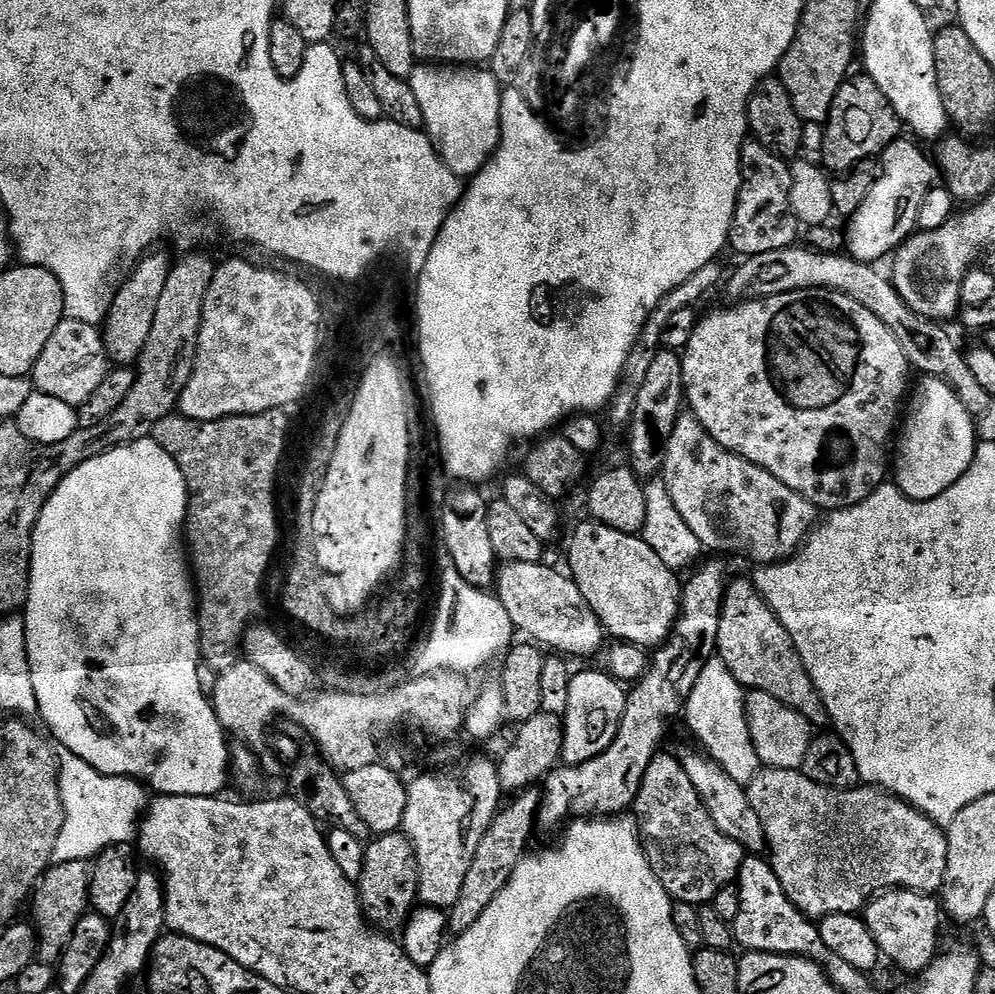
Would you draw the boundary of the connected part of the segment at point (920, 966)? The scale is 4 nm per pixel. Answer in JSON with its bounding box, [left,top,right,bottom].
[862,888,942,974]

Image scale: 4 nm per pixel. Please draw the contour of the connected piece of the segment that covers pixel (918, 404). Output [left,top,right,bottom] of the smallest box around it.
[894,376,978,500]

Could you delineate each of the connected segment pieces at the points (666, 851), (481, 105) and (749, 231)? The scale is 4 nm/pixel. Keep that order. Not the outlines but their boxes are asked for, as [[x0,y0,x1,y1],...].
[[634,750,746,905],[408,62,502,178],[728,142,798,258]]

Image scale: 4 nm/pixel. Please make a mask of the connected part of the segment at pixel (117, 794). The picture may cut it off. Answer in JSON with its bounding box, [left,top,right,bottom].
[53,751,150,864]

